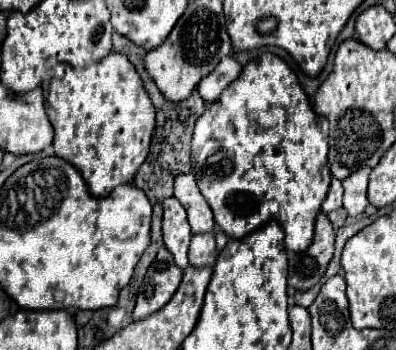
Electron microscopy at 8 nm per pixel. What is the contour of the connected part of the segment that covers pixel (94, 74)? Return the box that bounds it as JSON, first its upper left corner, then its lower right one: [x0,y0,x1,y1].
[41,52,155,198]

